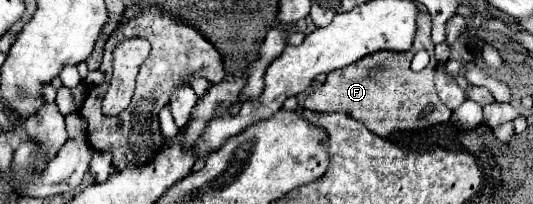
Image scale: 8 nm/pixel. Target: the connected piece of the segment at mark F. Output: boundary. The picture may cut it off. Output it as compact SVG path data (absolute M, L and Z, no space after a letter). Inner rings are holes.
M422 16L412 52L406 54L378 52L360 60L360 64L350 64L348 68L340 68L340 72L330 72L326 82L320 84L304 100L304 108L312 112L338 110L358 120L368 116L368 122L362 124L380 138L388 138L392 132L416 132L416 130L424 130L448 122L452 110L448 110L442 104L434 86L434 66L438 62L434 58L434 44L430 40L430 30L432 30L430 16ZM418 50L426 50L430 54L430 64L422 72L412 72L410 62Z

